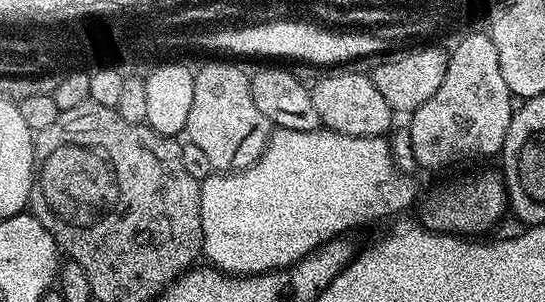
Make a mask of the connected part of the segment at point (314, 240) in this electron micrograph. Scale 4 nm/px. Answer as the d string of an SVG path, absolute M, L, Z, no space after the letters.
M324 127L311 131L278 128L270 136L263 155L250 169L236 173L214 172L201 182L201 252L210 266L222 273L252 275L288 269L323 242L348 234L352 225L383 216L385 205L407 204L408 179L393 161L390 142L384 136L356 137Z

